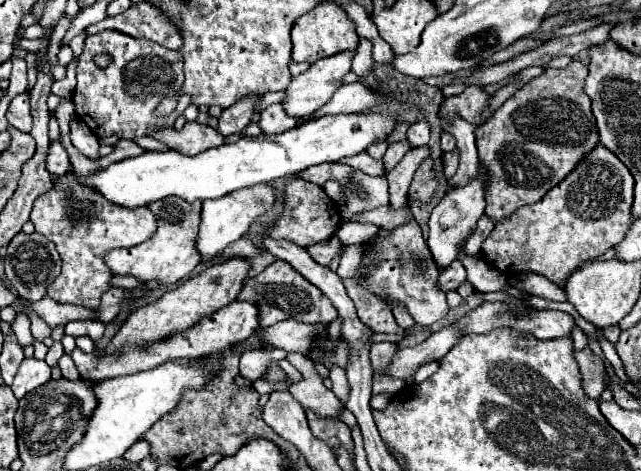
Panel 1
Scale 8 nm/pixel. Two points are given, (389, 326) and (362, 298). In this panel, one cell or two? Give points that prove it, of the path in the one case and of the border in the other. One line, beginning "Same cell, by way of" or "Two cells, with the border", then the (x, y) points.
Same cell, by way of (388, 316), (381, 318)

